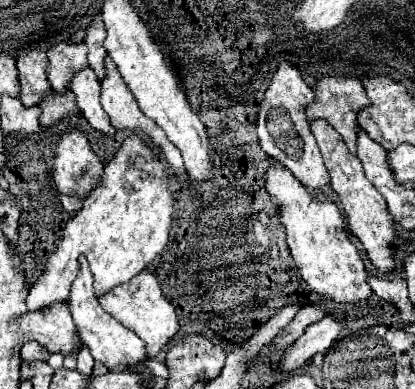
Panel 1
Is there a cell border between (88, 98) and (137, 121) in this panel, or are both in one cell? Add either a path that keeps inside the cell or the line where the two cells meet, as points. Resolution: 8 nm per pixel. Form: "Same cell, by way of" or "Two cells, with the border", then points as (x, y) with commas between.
Two cells, with the border (101, 81), (100, 104), (102, 105), (104, 112), (108, 114), (110, 124), (112, 124), (112, 126), (116, 130)

